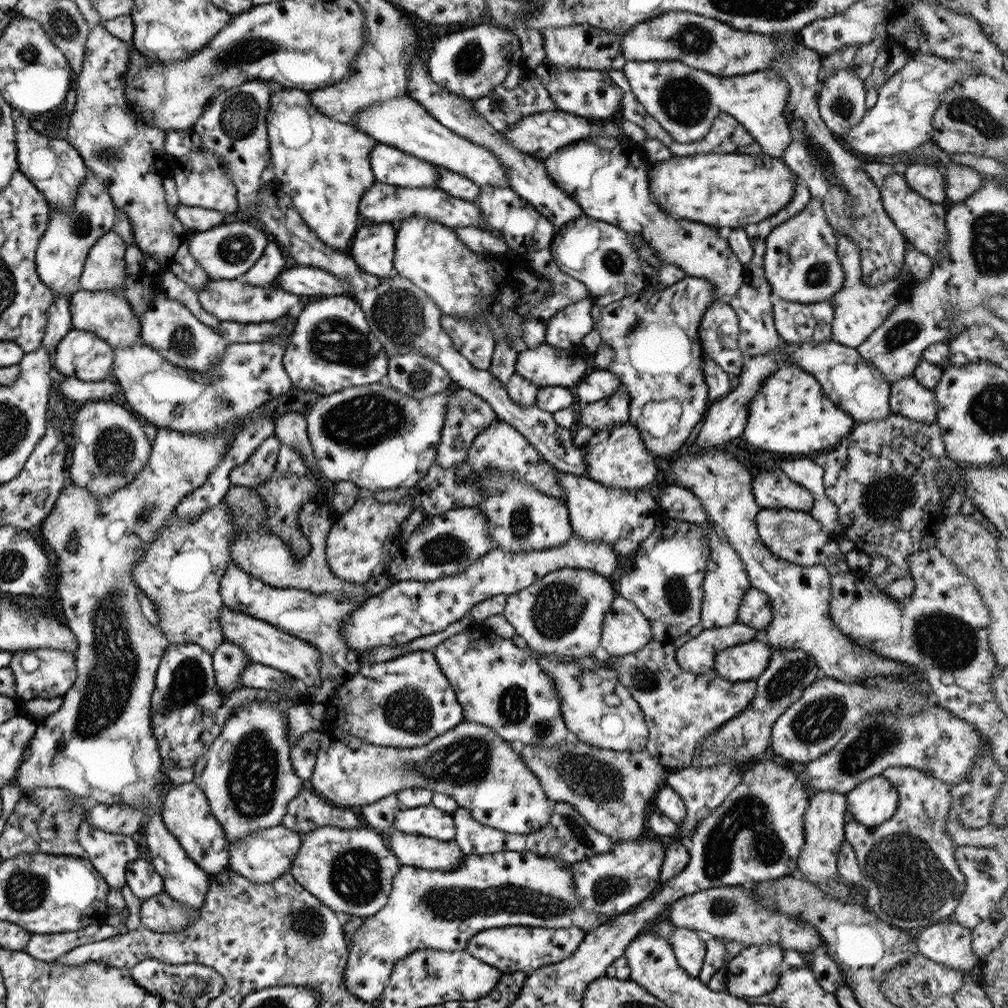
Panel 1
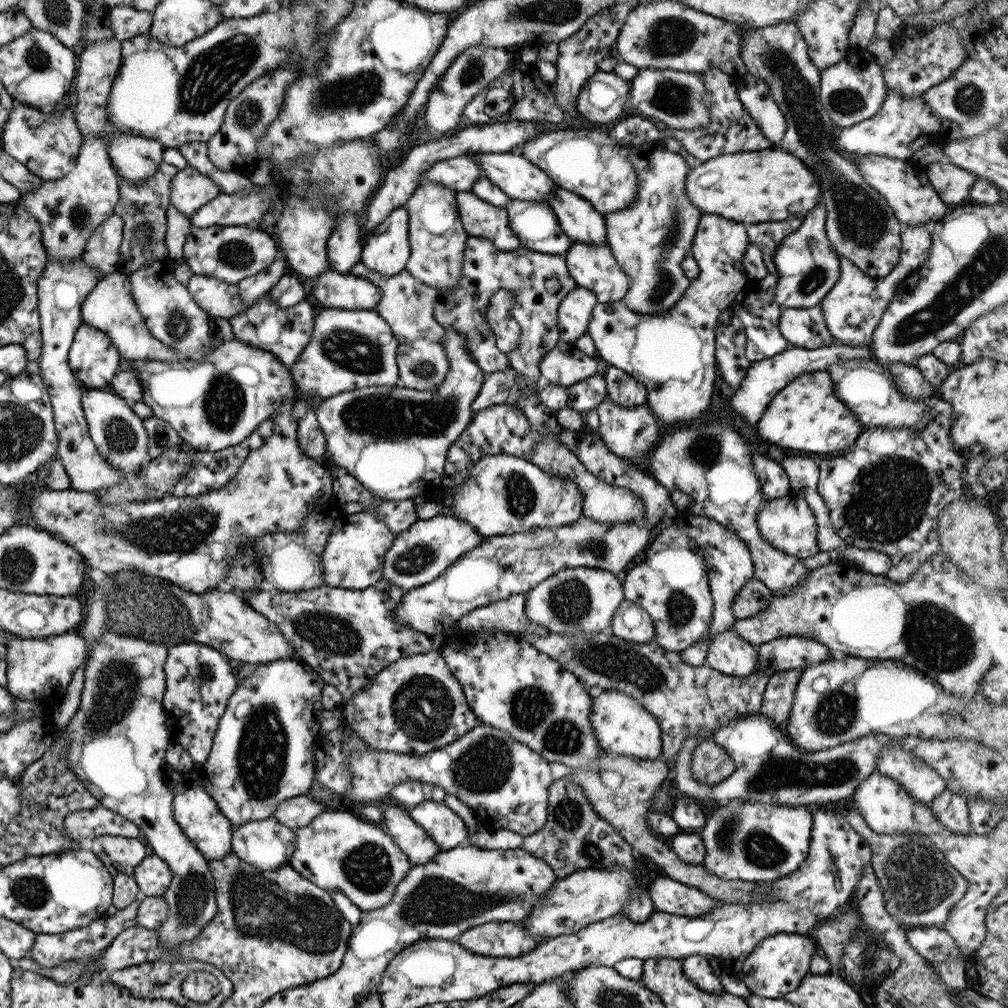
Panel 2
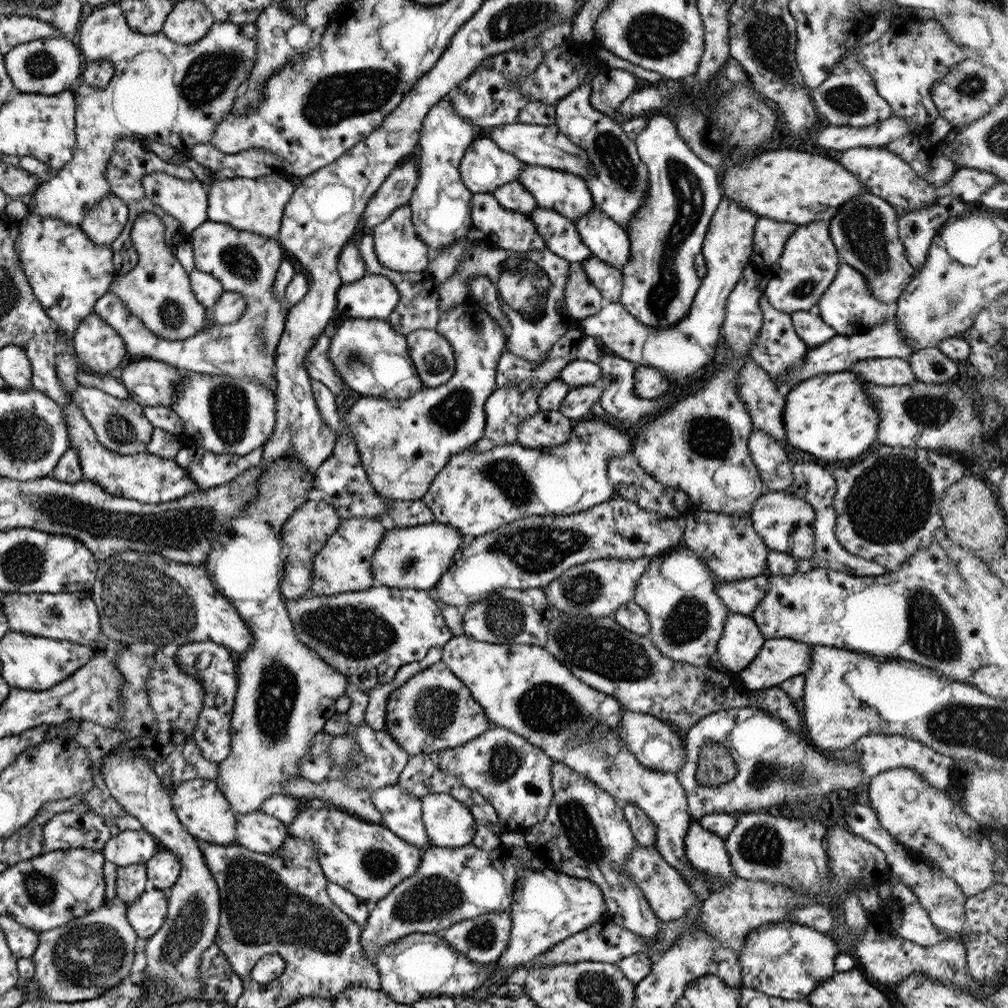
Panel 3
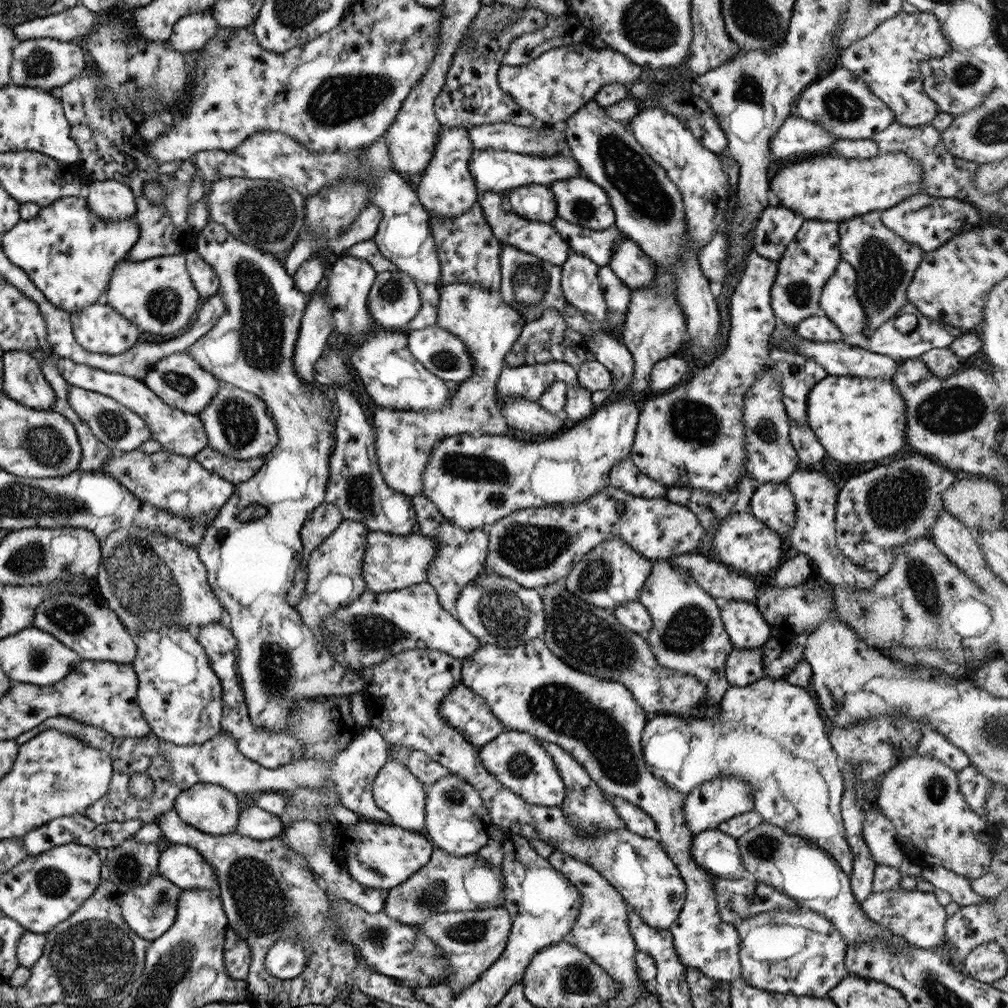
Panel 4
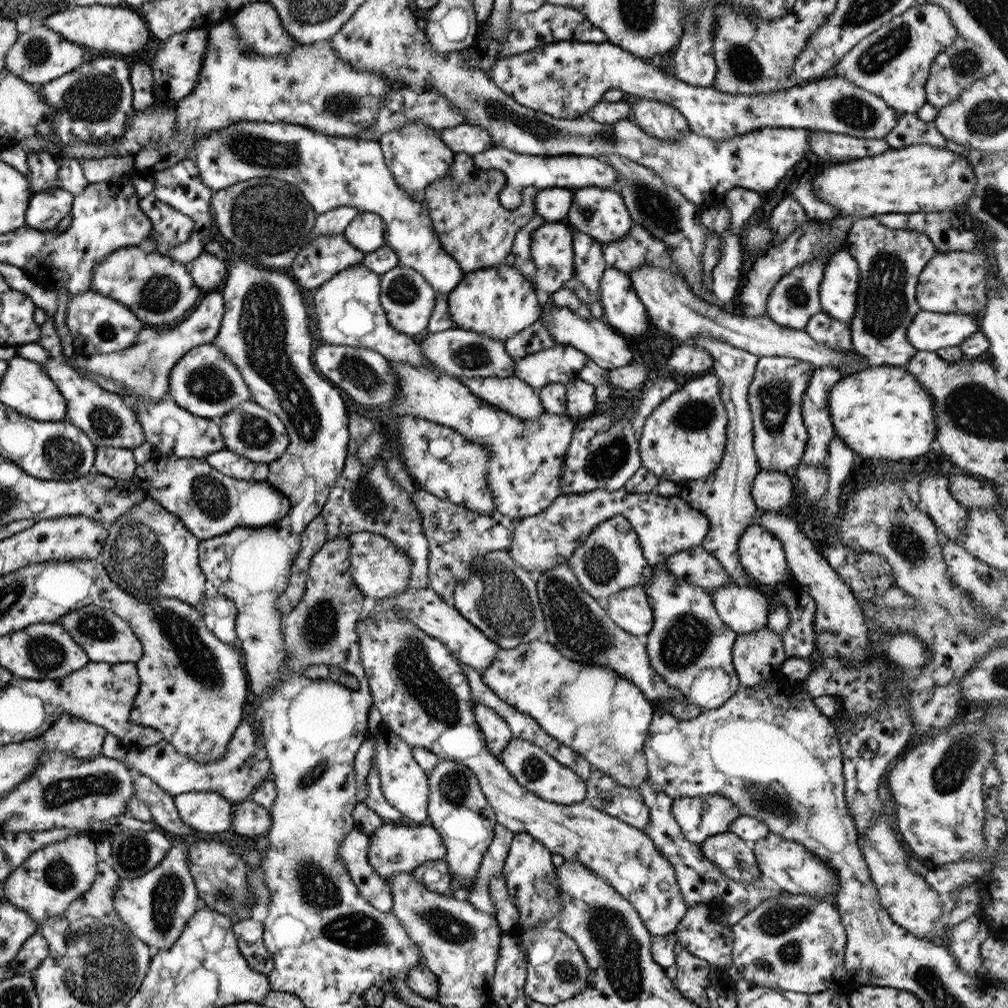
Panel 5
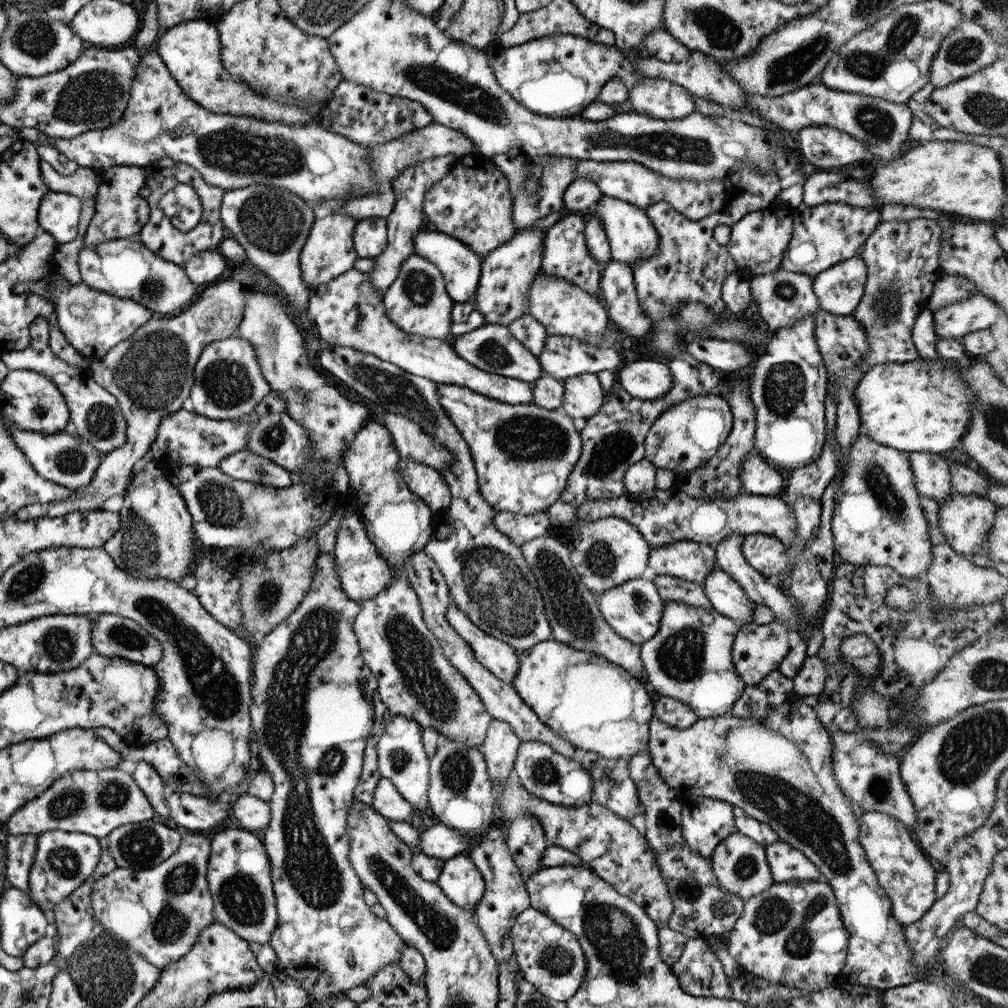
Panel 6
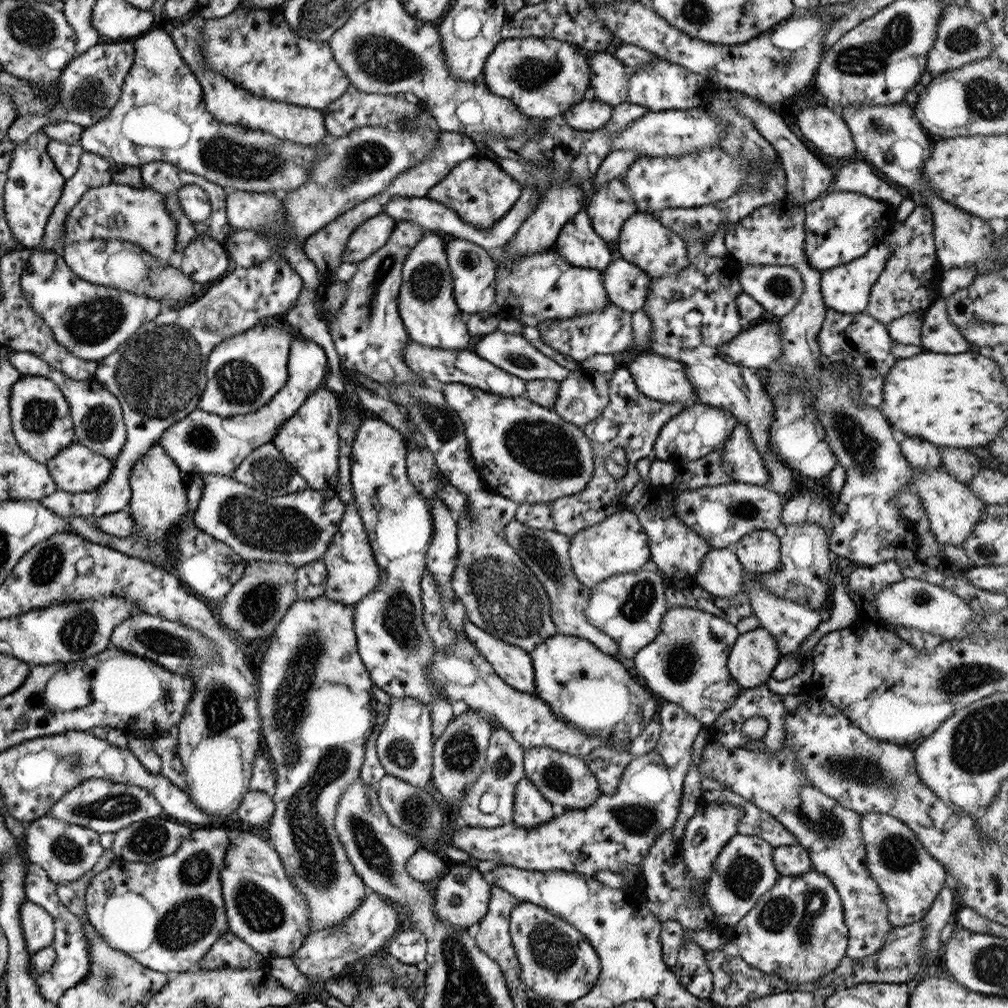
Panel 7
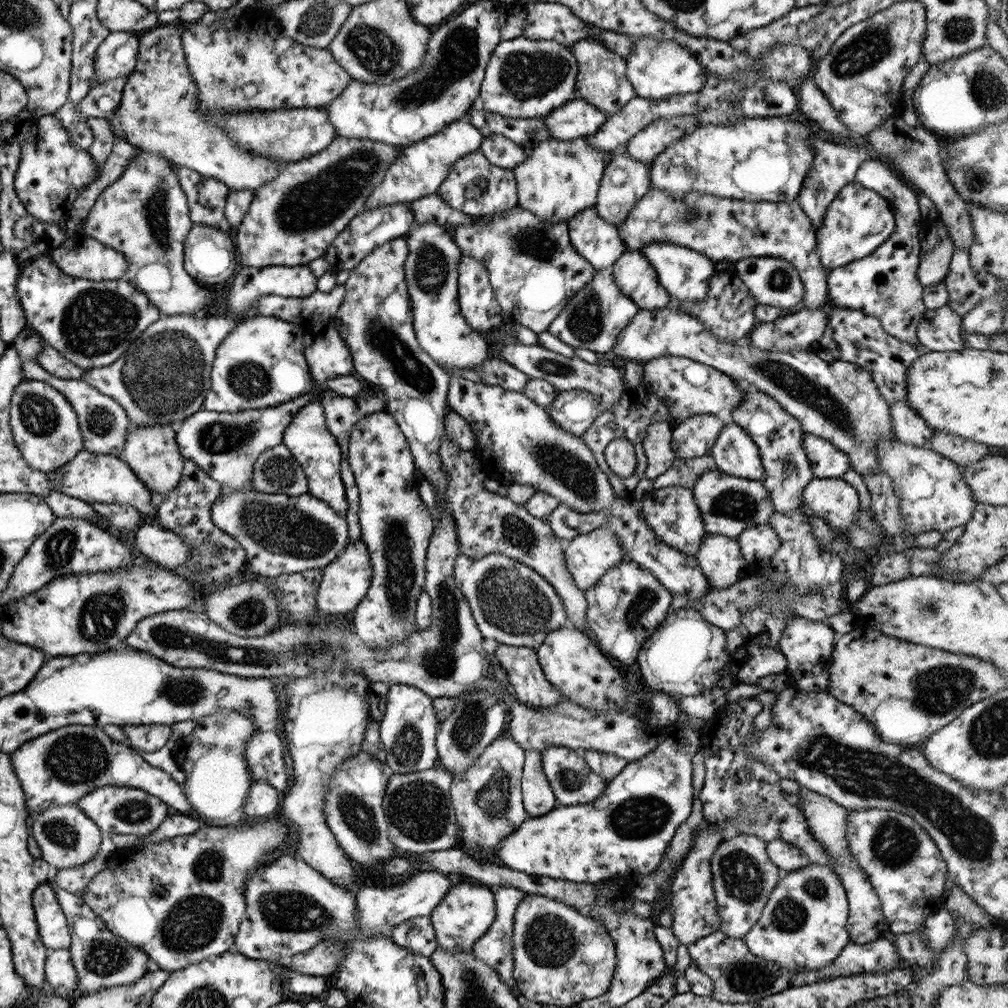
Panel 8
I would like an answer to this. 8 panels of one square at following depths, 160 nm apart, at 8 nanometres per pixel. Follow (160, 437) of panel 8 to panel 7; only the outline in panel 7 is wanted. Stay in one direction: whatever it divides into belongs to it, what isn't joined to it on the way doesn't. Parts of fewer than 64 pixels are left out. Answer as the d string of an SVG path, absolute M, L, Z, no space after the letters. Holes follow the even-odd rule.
M156 442L133 464L131 472L128 473L130 499L126 511L134 523L134 532L126 537L115 537L101 532L91 517L63 516L63 518L68 522L69 529L83 539L118 550L123 555L151 562L163 569L167 560L166 532L171 531L182 520L188 509L183 477L181 470L164 454L161 445Z

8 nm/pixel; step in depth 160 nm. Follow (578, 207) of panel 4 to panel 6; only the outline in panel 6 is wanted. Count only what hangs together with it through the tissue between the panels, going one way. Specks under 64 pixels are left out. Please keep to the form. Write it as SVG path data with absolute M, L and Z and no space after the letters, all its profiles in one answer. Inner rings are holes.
M601 195L587 209L589 215L582 214L585 219L591 215L597 215L601 221L601 227L603 227L603 233L607 237L610 248L611 261L633 264L648 259L656 251L658 245L657 231L653 229L653 225L647 219L643 209L607 195Z

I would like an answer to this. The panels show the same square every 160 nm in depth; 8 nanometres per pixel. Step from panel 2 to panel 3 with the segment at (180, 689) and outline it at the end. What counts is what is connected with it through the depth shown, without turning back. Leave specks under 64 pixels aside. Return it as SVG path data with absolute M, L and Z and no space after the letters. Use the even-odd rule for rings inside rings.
M199 641L178 646L172 657L182 672L196 676L198 683L203 687L203 707L197 715L190 738L205 760L218 763L230 751L230 716L237 688L235 664L231 659L231 652L220 644Z

